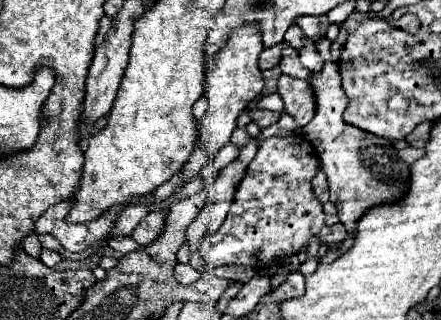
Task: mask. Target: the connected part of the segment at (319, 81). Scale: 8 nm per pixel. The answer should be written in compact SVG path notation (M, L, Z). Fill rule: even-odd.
M325 61L321 71L311 73L309 79L315 93L315 117L301 129L305 139L313 145L321 159L321 169L327 175L331 201L337 207L337 217L347 227L347 233L355 231L355 221L373 205L395 201L405 195L409 185L409 165L397 157L391 141L377 135L369 135L359 127L343 121L343 109L347 95L341 89L341 73L337 63Z

